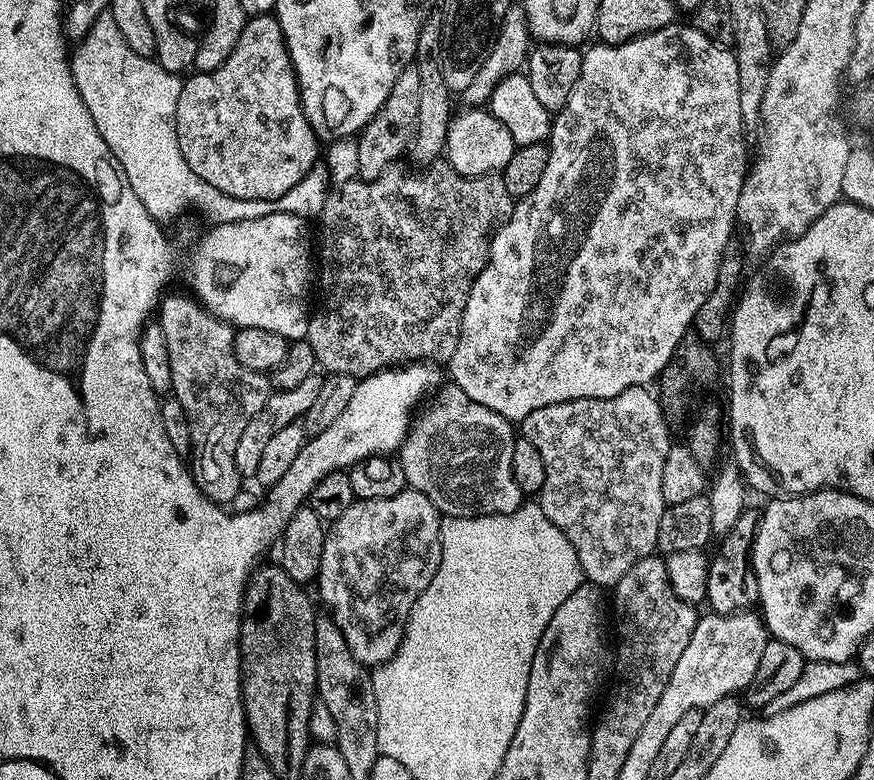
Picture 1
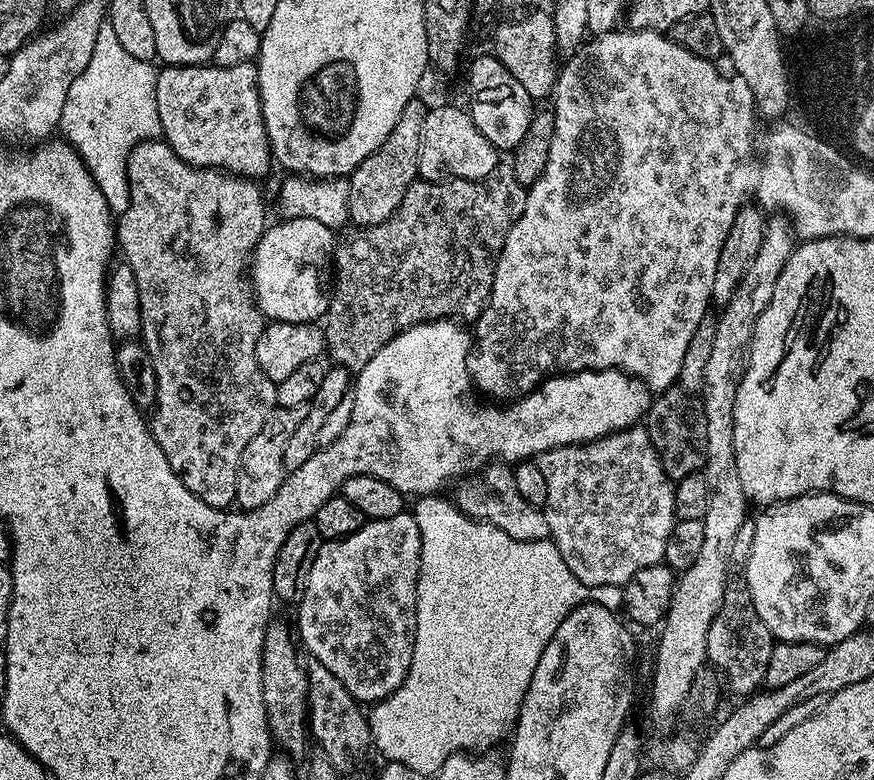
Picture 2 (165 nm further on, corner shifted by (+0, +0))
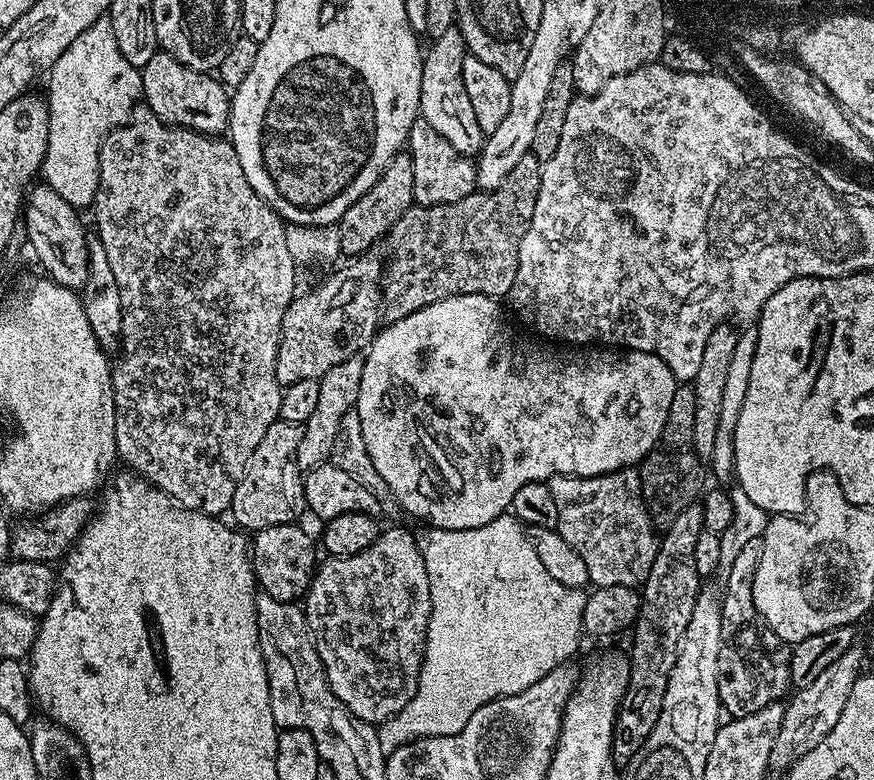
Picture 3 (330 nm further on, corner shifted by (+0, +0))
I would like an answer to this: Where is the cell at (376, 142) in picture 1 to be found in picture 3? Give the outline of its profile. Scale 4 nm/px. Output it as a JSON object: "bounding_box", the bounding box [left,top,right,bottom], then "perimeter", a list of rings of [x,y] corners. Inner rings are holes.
{"bounding_box":[338,150,414,258],"perimeter":[[[401,150],[388,163],[386,170],[382,170],[378,182],[374,182],[374,186],[370,186],[370,190],[366,190],[366,194],[362,194],[362,198],[358,198],[358,202],[354,202],[354,206],[350,206],[346,214],[342,214],[338,225],[341,253],[348,258],[371,253],[375,249],[372,247],[387,237],[394,222],[398,222],[398,218],[402,218],[402,214],[406,214],[406,210],[412,207],[413,203],[414,166],[407,151]]]}

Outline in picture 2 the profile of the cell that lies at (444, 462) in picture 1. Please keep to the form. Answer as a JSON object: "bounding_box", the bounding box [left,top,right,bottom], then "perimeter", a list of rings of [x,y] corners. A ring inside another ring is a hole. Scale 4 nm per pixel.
{"bounding_box":[454,462,549,540],"perimeter":[[[493,462],[480,469],[479,473],[471,477],[469,484],[455,485],[456,496],[454,503],[460,511],[466,513],[472,520],[480,520],[483,524],[498,526],[510,538],[519,540],[549,539],[548,523],[543,511],[535,508],[522,494],[518,494],[518,486],[514,482],[512,468],[500,462]]]}

